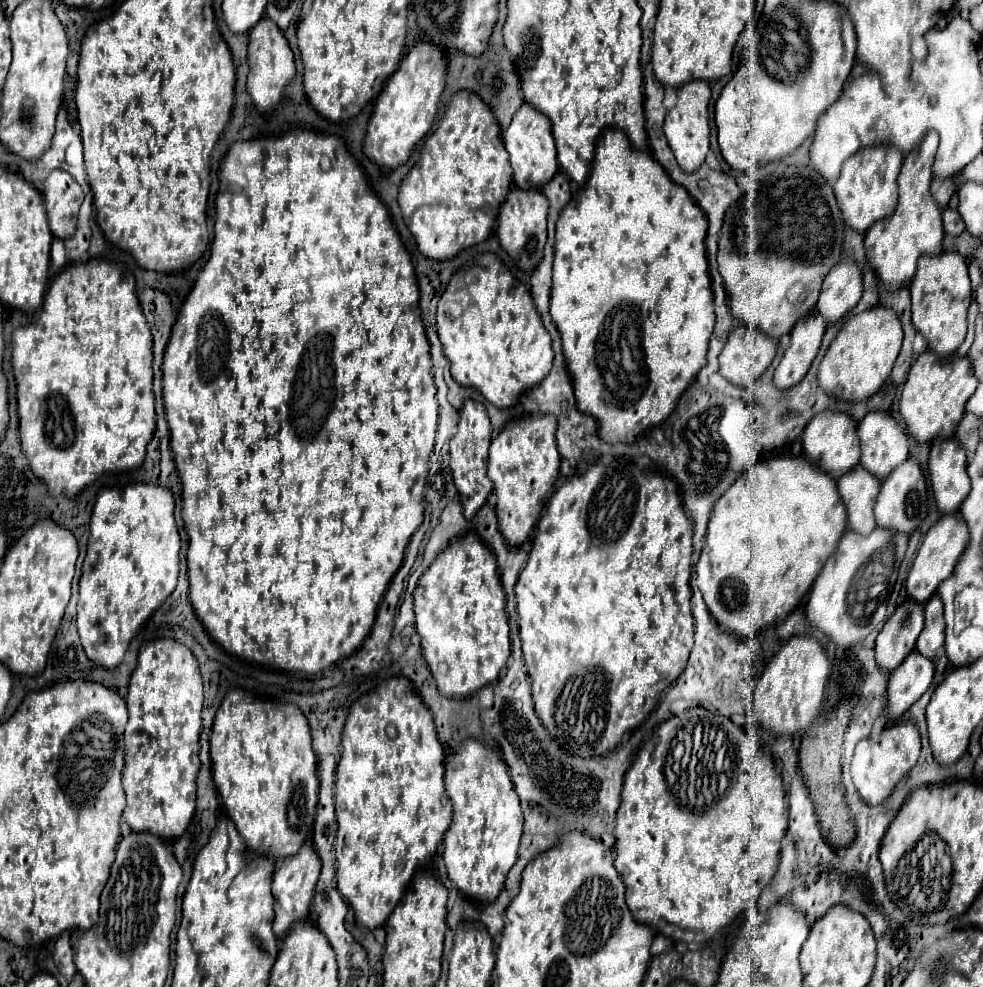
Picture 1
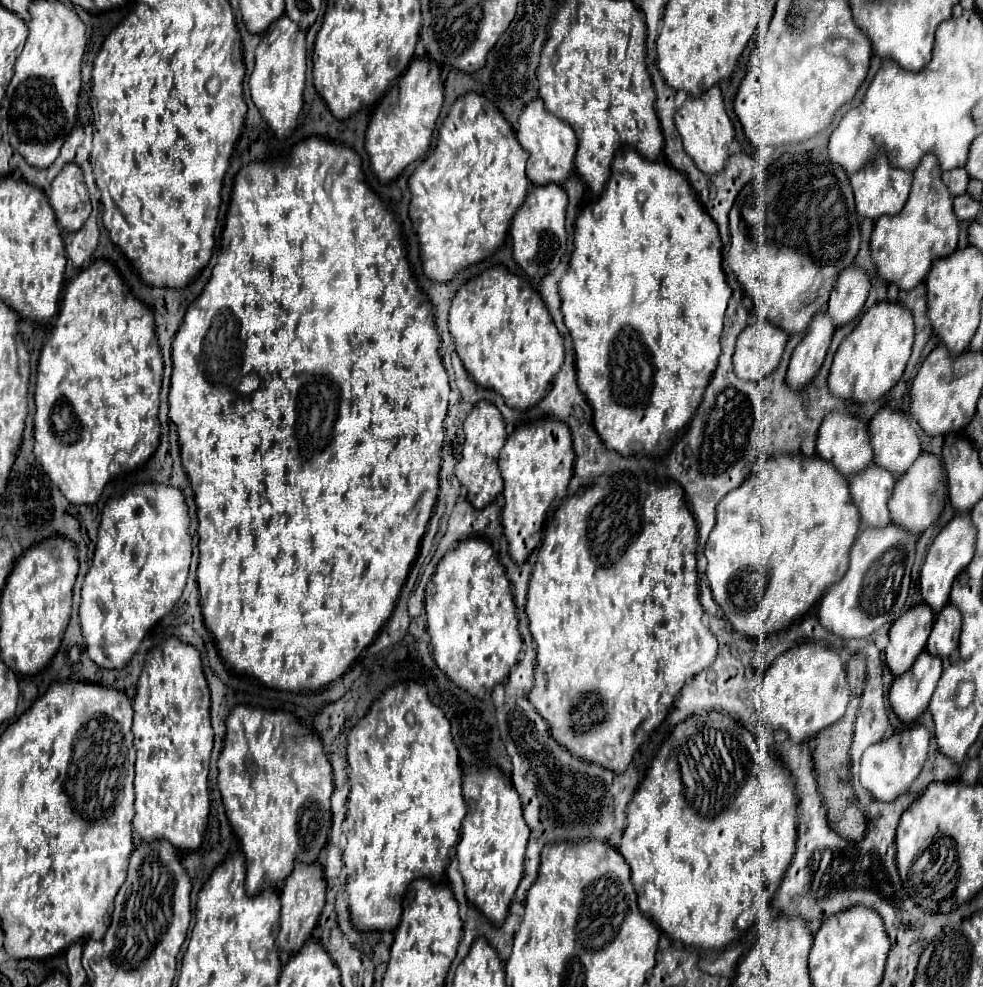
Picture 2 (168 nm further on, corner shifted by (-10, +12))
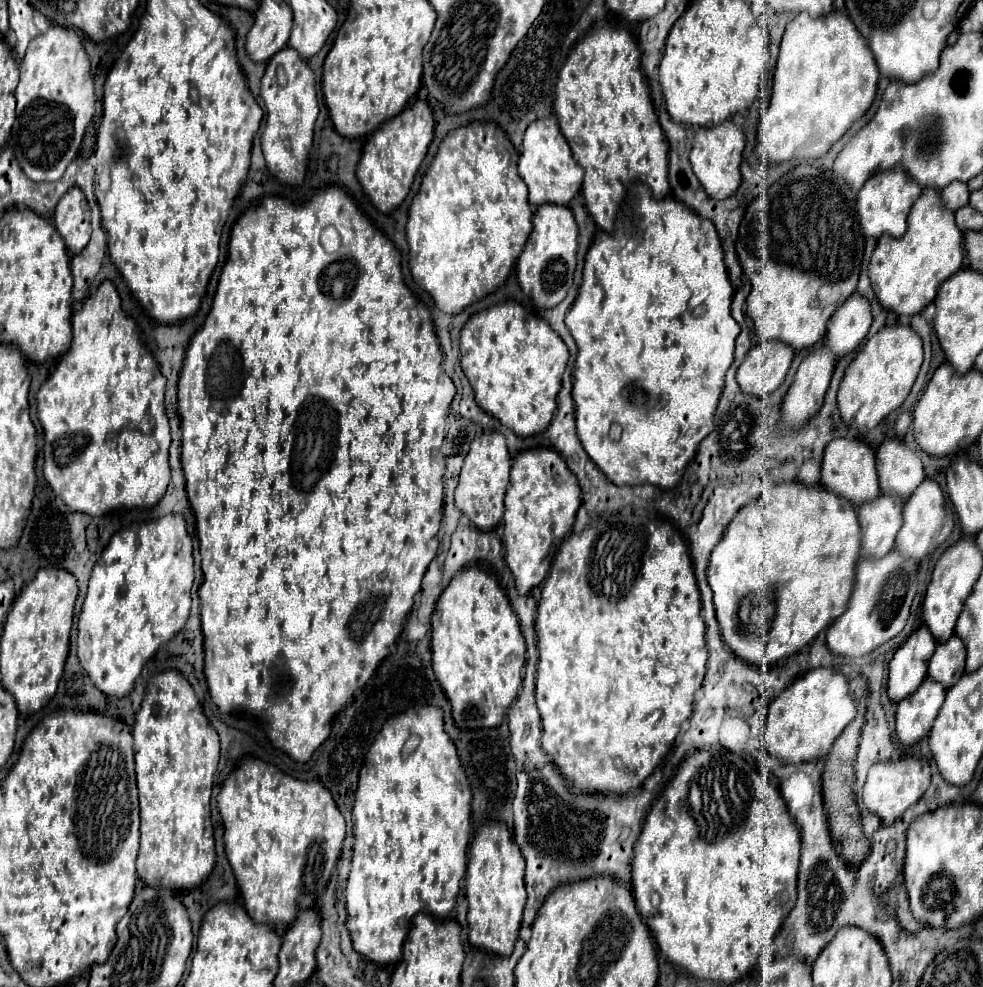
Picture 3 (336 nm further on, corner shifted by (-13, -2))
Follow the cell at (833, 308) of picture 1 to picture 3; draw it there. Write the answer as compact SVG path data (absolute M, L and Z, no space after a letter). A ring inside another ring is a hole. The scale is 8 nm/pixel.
M854 292L834 314L828 322L826 342L836 352L836 358L856 350L864 336L868 334L868 328L872 324L870 314L870 302Z

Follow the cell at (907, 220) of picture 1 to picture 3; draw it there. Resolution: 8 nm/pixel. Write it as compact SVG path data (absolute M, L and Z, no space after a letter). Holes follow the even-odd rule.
M924 188L908 216L908 230L902 238L880 236L870 260L870 282L878 302L896 314L912 316L926 308L938 286L950 278L964 260L962 230L954 222L954 212L942 206L936 188Z

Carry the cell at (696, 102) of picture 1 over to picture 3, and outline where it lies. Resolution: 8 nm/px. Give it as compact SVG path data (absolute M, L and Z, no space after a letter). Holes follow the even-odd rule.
M724 120L722 124L714 126L714 128L696 128L694 130L690 164L692 164L696 178L708 192L708 196L720 200L720 198L732 196L738 190L738 186L742 182L740 162L742 162L744 146L746 146L746 134L732 120ZM736 178L738 178L738 182L736 182Z

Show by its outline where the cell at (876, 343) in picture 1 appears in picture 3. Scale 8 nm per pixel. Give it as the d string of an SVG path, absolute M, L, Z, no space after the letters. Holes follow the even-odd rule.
M892 324L878 330L856 354L844 372L838 390L838 410L846 424L858 430L876 428L908 396L922 366L922 340L908 324Z

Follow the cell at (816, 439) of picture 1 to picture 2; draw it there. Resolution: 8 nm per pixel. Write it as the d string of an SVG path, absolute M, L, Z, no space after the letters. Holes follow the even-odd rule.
M843 412L827 414L821 428L819 428L817 456L825 458L833 466L837 466L837 470L841 470L841 474L847 478L857 474L857 470L865 470L865 466L869 466L869 462L873 462L873 448L869 446L867 422L863 422L857 416L843 414Z

